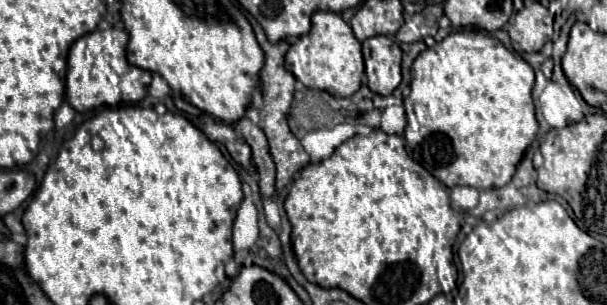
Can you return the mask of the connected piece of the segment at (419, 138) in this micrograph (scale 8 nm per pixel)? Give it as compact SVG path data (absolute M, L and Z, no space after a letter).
M463 30L449 34L433 48L421 52L413 62L411 90L403 102L407 118L404 130L407 153L447 188L463 184L477 190L505 186L539 130L531 100L533 82L533 68L519 54L509 52L499 40L485 32Z

